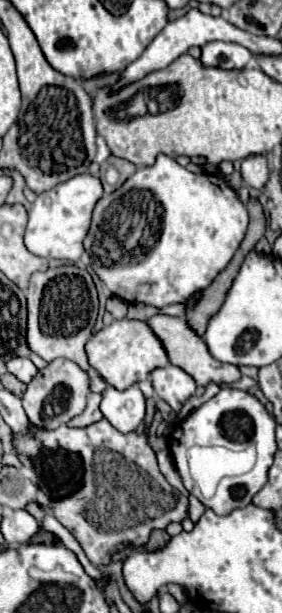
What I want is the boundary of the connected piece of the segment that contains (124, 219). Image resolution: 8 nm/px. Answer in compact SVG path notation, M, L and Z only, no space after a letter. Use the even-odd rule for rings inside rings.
M159 155L153 165L137 169L117 191L97 201L85 249L91 251L93 271L115 297L161 309L171 303L187 303L207 289L239 249L247 223L245 205L221 175L191 173L173 157Z

